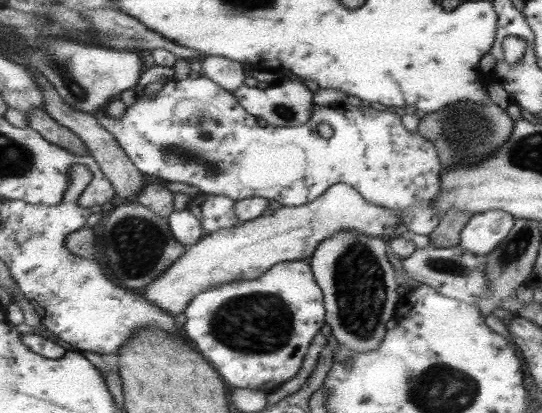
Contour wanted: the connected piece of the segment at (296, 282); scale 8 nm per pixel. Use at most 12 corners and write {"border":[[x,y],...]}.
{"border":[[310,260],[192,300],[186,337],[270,394],[327,324]]}

